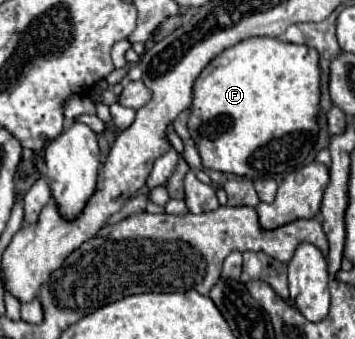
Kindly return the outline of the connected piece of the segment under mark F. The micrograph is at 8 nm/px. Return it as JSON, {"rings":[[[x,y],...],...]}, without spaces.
{"rings":[[[251,37],[251,39],[245,39],[229,49],[225,49],[223,53],[219,53],[203,71],[201,75],[197,77],[195,85],[193,85],[193,101],[191,101],[191,115],[189,115],[189,133],[197,145],[197,151],[201,155],[201,161],[207,169],[213,169],[213,171],[223,171],[223,173],[235,173],[235,175],[241,175],[241,177],[281,177],[281,175],[287,175],[291,173],[293,169],[301,167],[305,157],[309,155],[313,143],[315,143],[315,137],[317,137],[317,131],[319,131],[319,125],[315,121],[315,115],[317,115],[317,107],[319,107],[319,57],[317,57],[317,51],[307,47],[307,45],[293,45],[293,43],[283,43],[279,39],[271,39],[271,37]]]}

